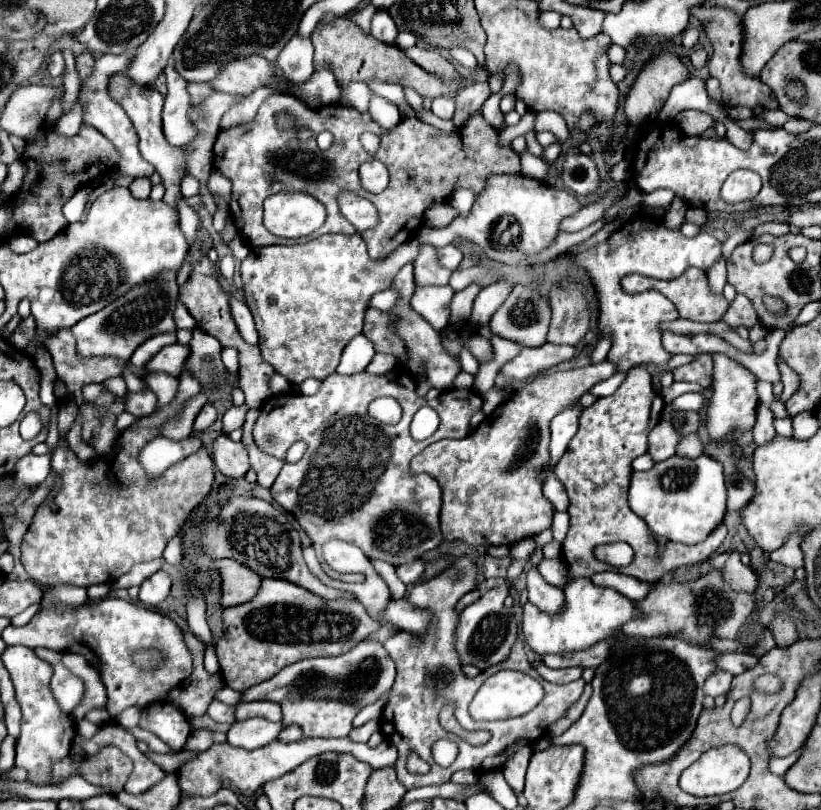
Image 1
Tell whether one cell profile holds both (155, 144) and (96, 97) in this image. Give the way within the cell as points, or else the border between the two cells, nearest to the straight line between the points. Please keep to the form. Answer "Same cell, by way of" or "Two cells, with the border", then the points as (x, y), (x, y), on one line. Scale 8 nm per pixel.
Two cells, with the border (108, 82), (108, 95), (118, 105), (121, 105), (121, 108), (127, 113), (138, 134), (140, 153), (146, 161), (151, 163)

